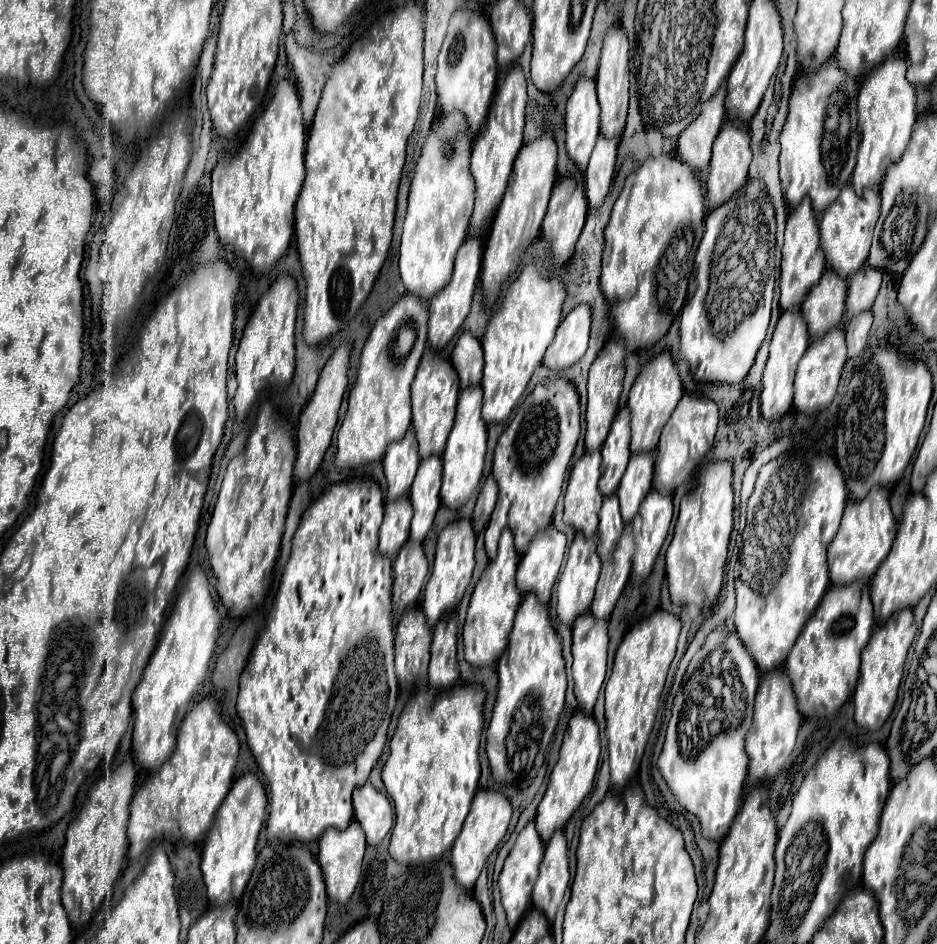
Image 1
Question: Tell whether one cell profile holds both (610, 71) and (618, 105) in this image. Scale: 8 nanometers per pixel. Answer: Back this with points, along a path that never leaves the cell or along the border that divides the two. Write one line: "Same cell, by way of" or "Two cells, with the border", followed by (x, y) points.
Same cell, by way of (613, 88)

